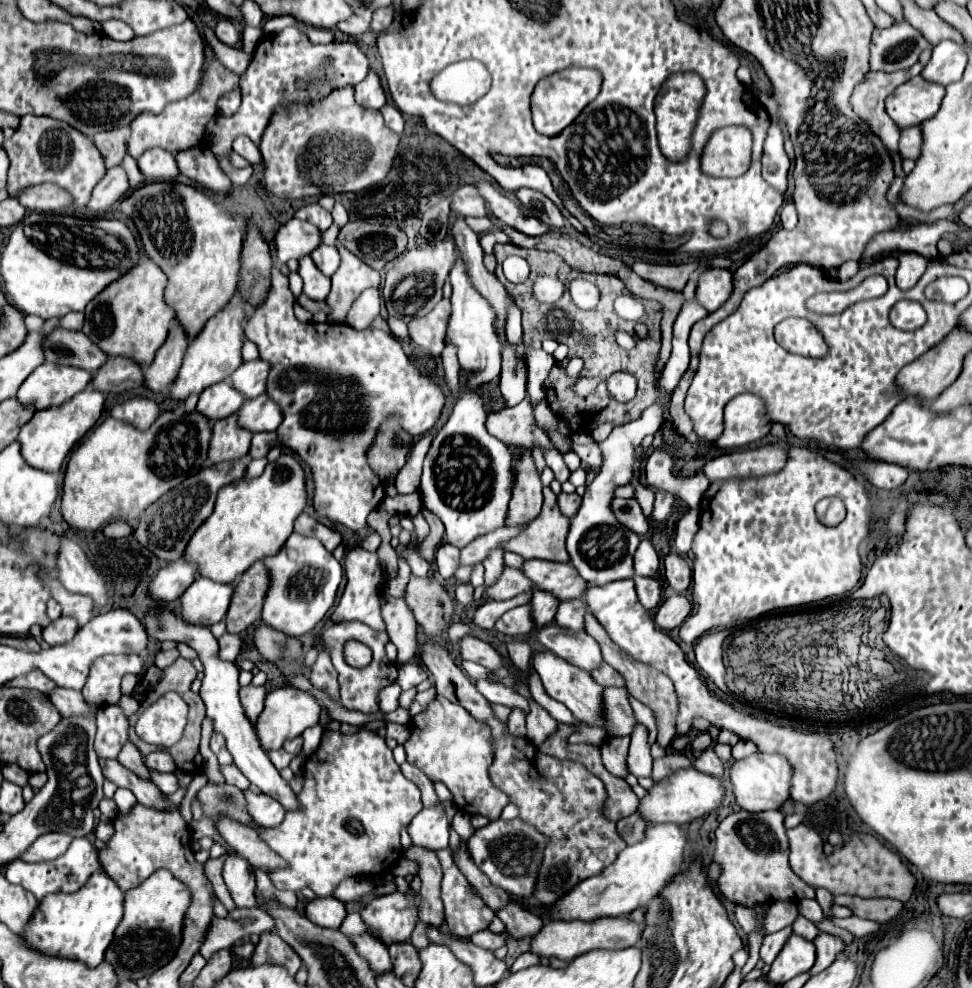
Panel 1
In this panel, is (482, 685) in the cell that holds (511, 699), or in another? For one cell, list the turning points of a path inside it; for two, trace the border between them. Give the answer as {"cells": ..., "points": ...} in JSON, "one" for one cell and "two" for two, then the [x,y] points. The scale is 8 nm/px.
{"cells":"one","points":[[501,699]]}

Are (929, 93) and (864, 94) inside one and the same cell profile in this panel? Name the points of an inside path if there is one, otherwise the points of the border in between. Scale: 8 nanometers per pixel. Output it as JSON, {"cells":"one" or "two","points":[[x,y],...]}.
{"cells":"two","points":[[902,129],[888,116],[885,99],[898,86],[921,74]]}

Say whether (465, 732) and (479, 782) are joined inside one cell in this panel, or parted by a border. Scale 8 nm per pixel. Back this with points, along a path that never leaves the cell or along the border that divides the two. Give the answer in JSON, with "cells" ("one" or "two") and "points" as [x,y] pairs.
{"cells":"one","points":[[459,758]]}

